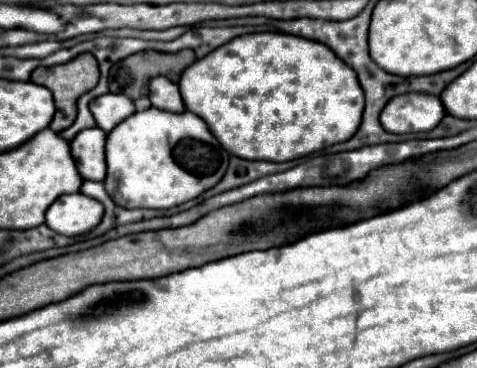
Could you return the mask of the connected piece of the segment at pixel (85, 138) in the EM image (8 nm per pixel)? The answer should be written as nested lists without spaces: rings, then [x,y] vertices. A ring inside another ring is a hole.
[[[100,127],[84,129],[70,141],[72,157],[78,165],[78,173],[82,175],[82,179],[104,181],[106,177],[104,143],[106,143],[106,133]]]

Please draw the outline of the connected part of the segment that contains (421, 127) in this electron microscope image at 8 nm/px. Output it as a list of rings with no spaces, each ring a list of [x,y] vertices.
[[[406,93],[388,101],[380,113],[380,123],[388,133],[426,133],[446,115],[438,97]]]

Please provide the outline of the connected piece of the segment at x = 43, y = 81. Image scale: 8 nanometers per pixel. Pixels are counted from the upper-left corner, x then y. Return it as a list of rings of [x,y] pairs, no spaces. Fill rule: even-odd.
[[[82,53],[78,55],[76,59],[64,63],[64,65],[54,65],[54,67],[38,67],[34,73],[32,73],[32,81],[36,85],[42,85],[42,87],[48,87],[54,95],[54,105],[56,105],[56,115],[50,123],[50,129],[52,131],[64,131],[68,129],[74,119],[76,119],[76,101],[80,95],[84,95],[86,91],[94,89],[96,83],[98,83],[98,61],[94,59],[94,55],[90,53]]]

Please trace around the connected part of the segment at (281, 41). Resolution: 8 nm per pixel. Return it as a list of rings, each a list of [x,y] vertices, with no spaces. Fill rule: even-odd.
[[[288,33],[240,35],[184,69],[178,87],[186,109],[204,119],[220,145],[240,159],[282,163],[348,141],[356,133],[364,109],[364,93],[356,73],[326,45]]]

